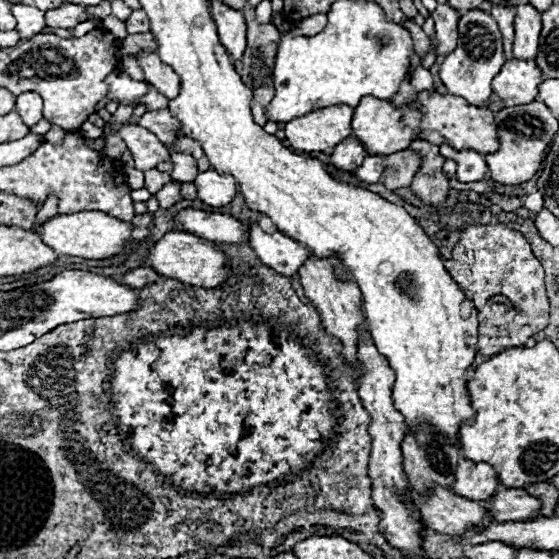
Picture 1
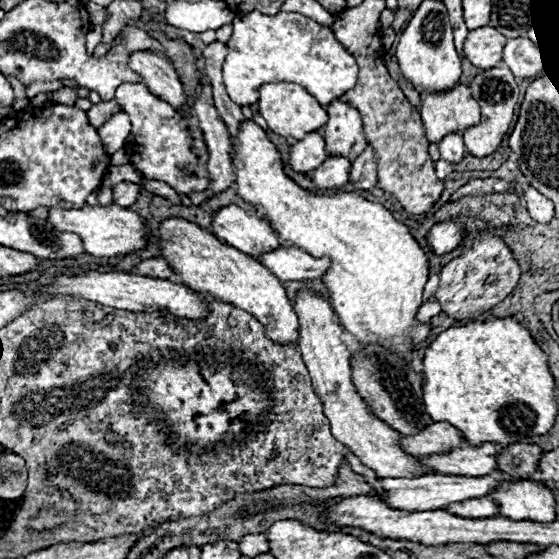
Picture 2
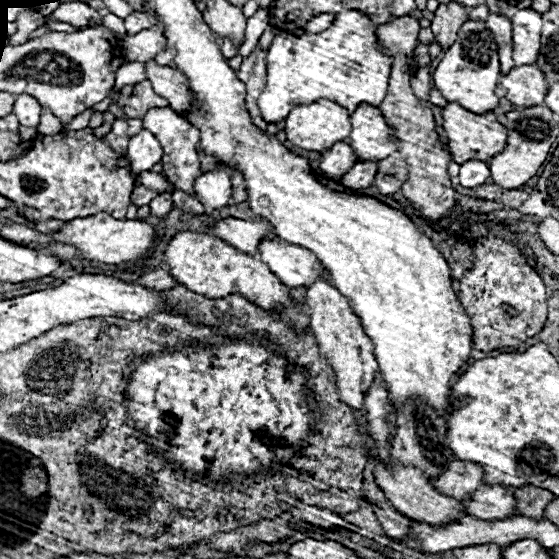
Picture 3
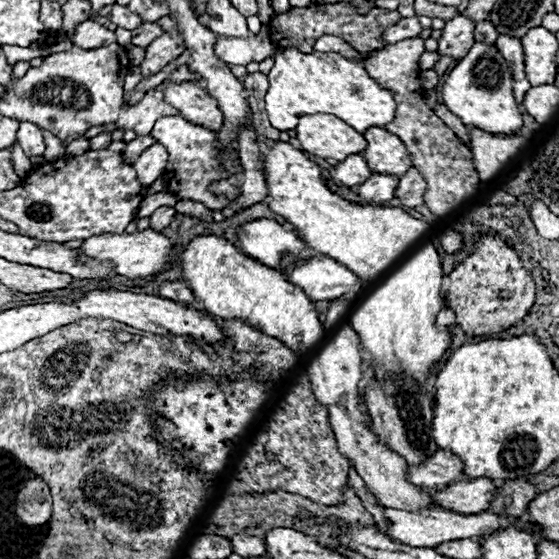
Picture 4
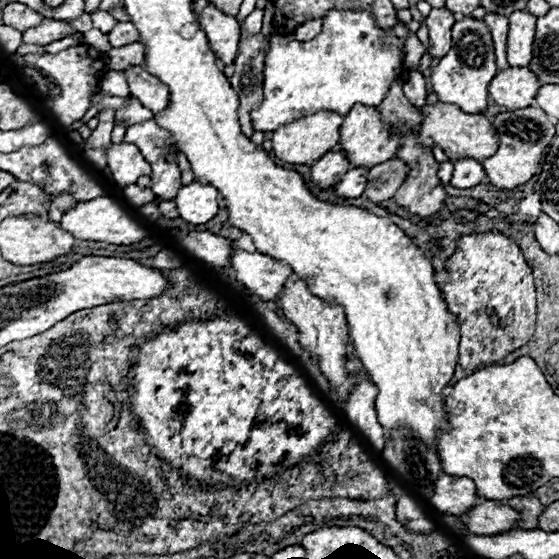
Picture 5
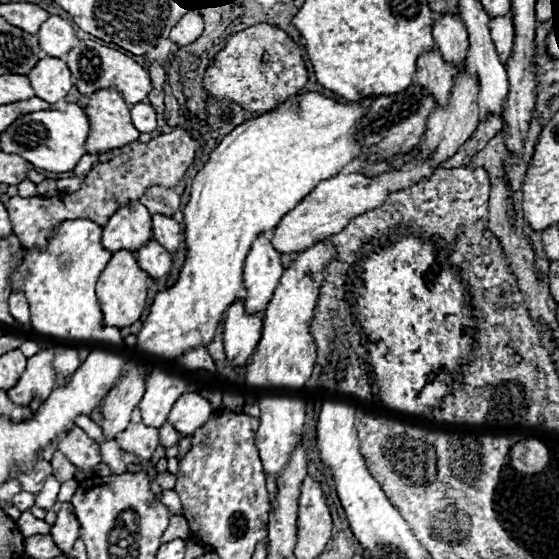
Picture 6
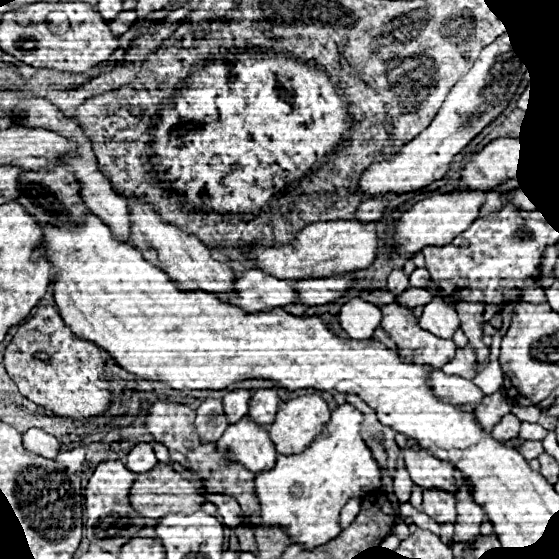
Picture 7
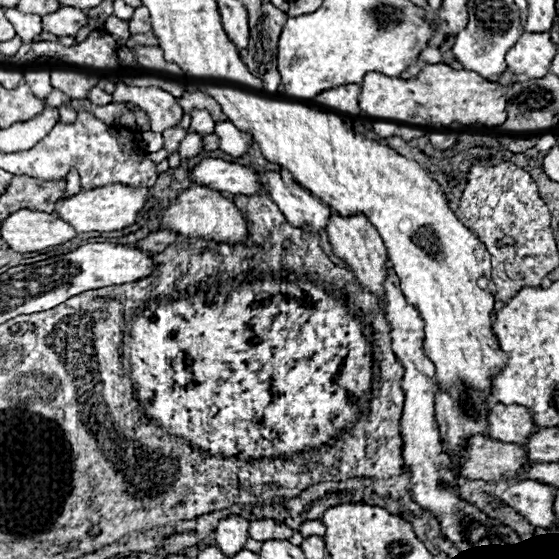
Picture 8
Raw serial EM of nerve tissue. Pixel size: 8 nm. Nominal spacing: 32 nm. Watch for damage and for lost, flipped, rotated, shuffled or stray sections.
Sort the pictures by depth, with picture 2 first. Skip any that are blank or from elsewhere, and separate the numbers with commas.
2, 4, 6, 3, 7, 5, 1, 8

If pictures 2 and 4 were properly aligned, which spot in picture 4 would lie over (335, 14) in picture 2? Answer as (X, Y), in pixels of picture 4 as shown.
(366, 56)

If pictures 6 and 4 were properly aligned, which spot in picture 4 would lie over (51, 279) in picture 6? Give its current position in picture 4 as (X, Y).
(343, 76)

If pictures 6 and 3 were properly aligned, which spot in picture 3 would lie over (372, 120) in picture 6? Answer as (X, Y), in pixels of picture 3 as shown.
(424, 408)

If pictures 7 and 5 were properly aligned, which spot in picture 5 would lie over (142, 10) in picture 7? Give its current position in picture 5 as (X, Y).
(261, 558)

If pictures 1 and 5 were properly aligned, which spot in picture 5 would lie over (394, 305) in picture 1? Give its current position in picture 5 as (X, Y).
(379, 317)

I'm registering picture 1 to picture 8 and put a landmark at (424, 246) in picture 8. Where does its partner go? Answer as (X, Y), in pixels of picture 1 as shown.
(405, 292)

